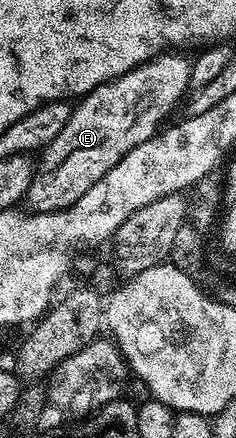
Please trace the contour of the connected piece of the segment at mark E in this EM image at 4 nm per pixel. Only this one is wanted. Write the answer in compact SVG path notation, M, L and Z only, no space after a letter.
M162 53L84 96L76 104L78 107L70 110L67 125L59 129L59 137L40 152L24 202L30 203L34 212L62 211L75 205L75 201L79 201L79 197L99 181L99 177L119 165L131 149L143 145L143 141L157 134L166 122L164 119L176 109L177 102L186 98L185 91L190 90L191 63L181 55L184 54Z

